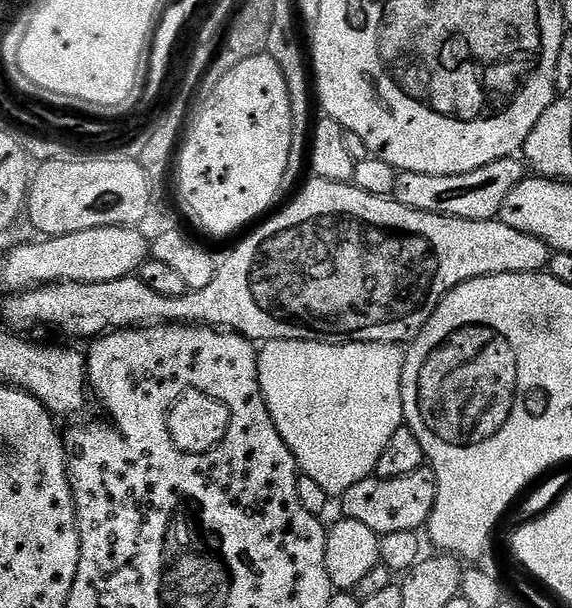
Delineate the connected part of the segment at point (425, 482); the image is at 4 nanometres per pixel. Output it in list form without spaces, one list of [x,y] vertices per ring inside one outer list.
[[[425,467],[406,475],[402,479],[380,480],[373,475],[362,483],[354,483],[342,498],[344,517],[354,519],[377,535],[394,531],[420,531],[428,524],[428,517],[434,511],[436,502],[436,477],[431,468]]]

